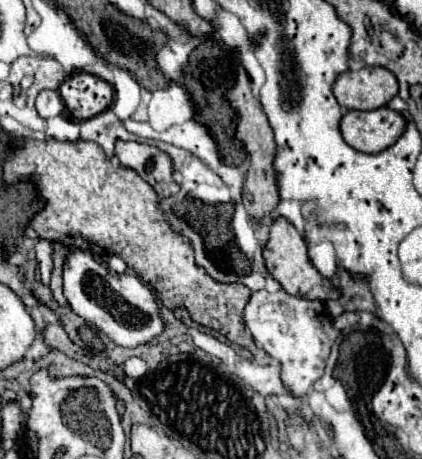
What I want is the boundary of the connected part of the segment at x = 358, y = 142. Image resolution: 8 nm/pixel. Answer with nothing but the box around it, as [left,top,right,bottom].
[340,109,406,153]

